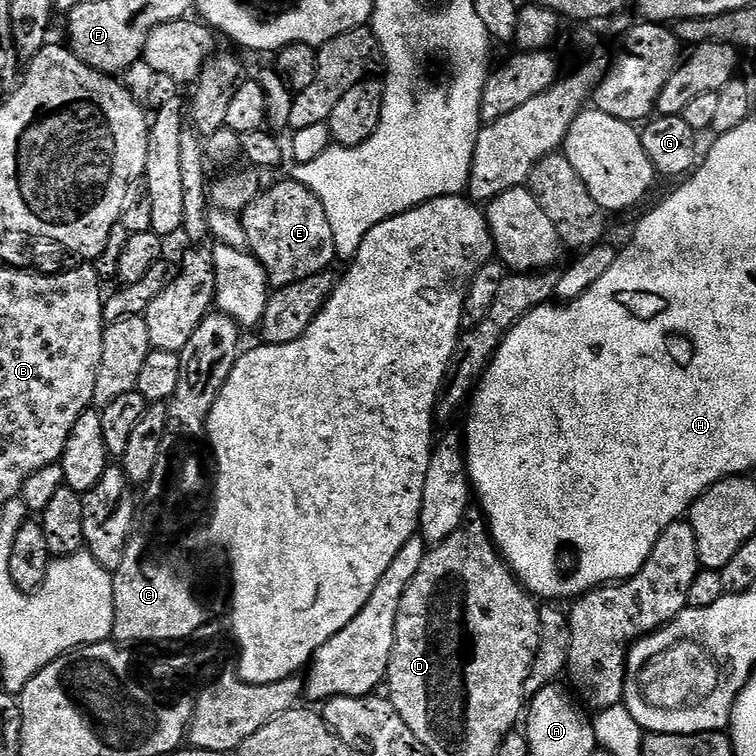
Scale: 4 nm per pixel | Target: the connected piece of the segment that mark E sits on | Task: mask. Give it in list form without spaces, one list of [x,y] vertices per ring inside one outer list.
[[[285,178],[281,184],[272,184],[254,197],[242,211],[248,248],[256,261],[264,267],[268,275],[268,283],[273,289],[285,288],[307,276],[325,271],[331,260],[337,259],[334,246],[334,234],[330,230],[330,218],[326,218],[326,210],[320,199],[297,180]]]

